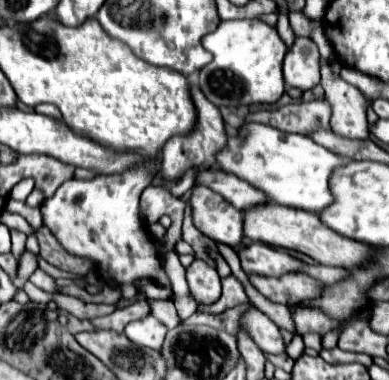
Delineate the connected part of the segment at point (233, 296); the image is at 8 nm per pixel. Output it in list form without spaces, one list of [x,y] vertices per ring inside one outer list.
[[[230,274],[230,276],[222,278],[222,296],[220,296],[220,300],[218,300],[216,304],[204,308],[204,310],[206,310],[206,312],[220,314],[220,312],[224,312],[224,310],[228,310],[228,308],[232,308],[232,306],[248,304],[248,302],[250,302],[250,300],[248,300],[248,296],[246,296],[246,292],[244,292],[242,282],[240,282],[236,276]]]

